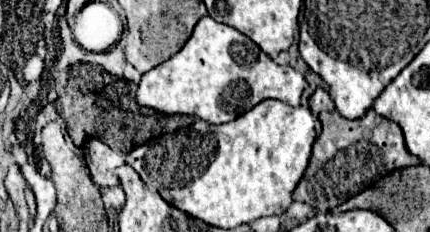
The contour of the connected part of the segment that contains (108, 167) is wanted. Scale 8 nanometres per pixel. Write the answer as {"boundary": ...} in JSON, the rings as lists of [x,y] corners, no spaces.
{"boundary":[[[89,139],[85,155],[89,155],[87,161],[89,161],[93,183],[97,183],[99,187],[115,187],[115,185],[119,185],[115,169],[119,165],[123,165],[125,161],[109,145],[105,145],[99,139]]]}

